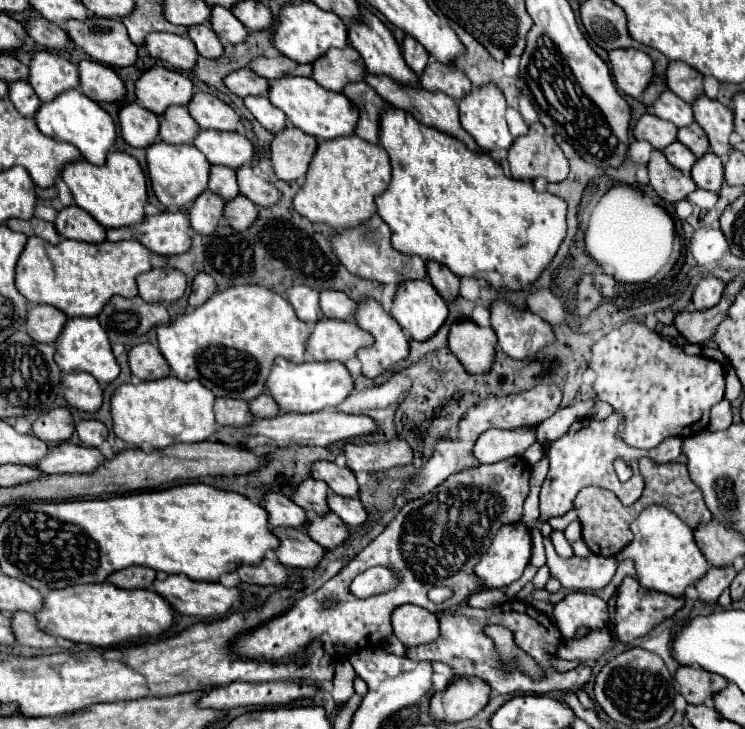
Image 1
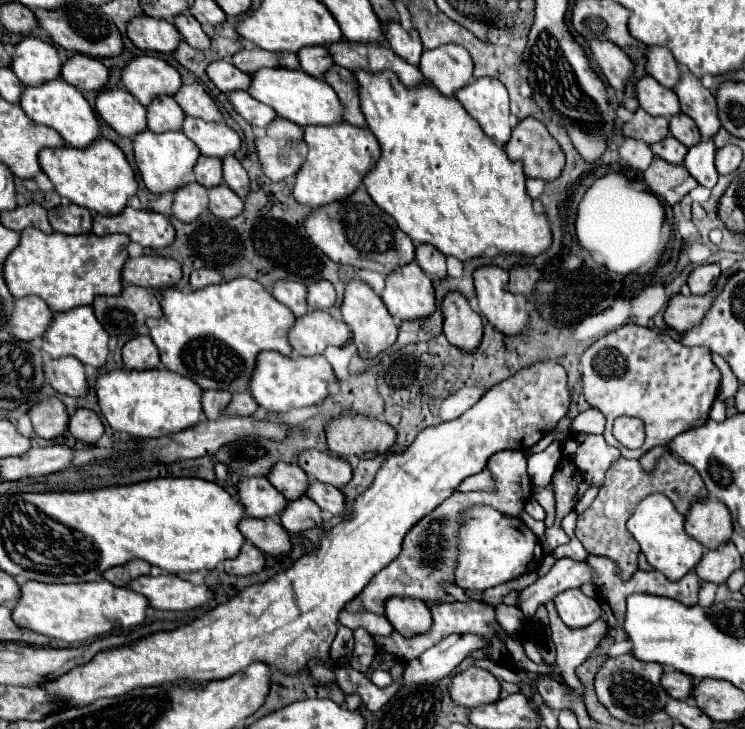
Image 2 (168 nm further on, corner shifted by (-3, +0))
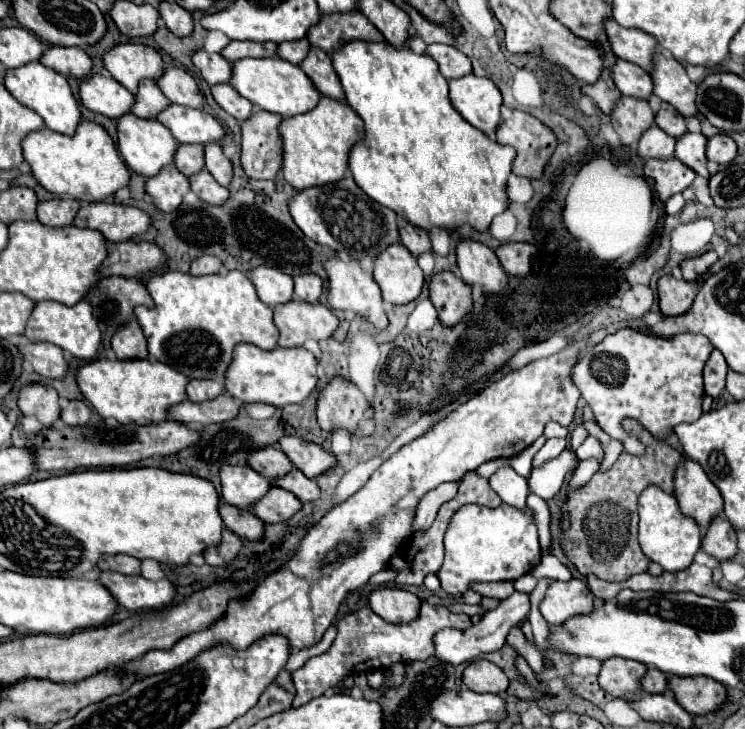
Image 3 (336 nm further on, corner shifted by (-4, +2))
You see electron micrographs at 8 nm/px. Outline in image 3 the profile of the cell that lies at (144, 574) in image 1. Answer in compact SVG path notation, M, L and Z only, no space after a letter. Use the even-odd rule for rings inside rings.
M104 556L98 562L100 570L112 570L118 574L126 574L126 576L136 576L140 574L140 560L132 558L132 556Z

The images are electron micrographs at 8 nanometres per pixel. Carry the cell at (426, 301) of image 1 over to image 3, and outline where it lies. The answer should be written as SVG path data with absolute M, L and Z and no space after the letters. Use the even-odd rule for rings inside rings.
M390 244L374 260L374 280L382 290L384 302L400 306L420 296L424 274L406 246Z

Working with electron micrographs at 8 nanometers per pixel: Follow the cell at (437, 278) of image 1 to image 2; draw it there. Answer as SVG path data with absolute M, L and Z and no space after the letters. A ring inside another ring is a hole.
M431 244L417 246L415 260L423 268L425 274L435 276L435 278L441 278L441 280L447 278L447 262L445 262L445 256L437 248L431 248Z

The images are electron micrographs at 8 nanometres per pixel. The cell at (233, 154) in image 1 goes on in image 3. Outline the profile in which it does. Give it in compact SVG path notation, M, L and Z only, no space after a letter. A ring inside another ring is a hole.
M170 104L166 106L156 120L160 120L174 136L176 142L218 142L224 136L224 130L216 118L204 110Z

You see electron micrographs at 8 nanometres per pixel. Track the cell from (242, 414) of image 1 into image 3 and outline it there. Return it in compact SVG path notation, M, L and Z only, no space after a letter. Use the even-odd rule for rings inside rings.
M190 380L186 384L186 396L192 402L204 402L220 396L224 392L224 386L216 380Z

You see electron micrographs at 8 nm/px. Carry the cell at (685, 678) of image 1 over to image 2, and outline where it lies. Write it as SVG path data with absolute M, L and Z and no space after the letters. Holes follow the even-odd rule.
M665 672L663 680L661 680L663 688L667 690L667 694L675 700L689 700L693 696L693 678L683 674L683 672Z

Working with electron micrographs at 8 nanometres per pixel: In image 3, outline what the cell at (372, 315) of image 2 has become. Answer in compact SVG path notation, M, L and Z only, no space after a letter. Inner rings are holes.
M330 258L324 262L324 270L328 274L328 304L330 308L348 310L352 314L362 314L368 318L376 328L386 328L388 318L382 304L382 294L378 284L374 282L372 274L362 270L358 260L342 260L342 258Z

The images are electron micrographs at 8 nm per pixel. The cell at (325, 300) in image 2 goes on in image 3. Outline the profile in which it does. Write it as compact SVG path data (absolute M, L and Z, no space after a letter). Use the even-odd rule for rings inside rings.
M304 272L294 276L294 294L296 298L304 302L318 302L318 296L322 292L322 278L314 272Z

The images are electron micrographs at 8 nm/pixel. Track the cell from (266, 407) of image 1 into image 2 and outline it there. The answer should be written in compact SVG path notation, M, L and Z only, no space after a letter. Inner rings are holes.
M241 392L235 394L227 412L225 414L235 414L235 416L251 416L255 410L259 408L259 404L255 402L255 398L251 396L251 392Z

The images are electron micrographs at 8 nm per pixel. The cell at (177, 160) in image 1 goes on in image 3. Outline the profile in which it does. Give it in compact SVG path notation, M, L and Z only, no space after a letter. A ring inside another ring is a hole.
M124 114L124 118L118 118L116 130L118 130L118 150L122 158L134 172L146 178L158 174L162 166L172 162L172 154L176 154L176 146L178 146L176 140L172 138L172 134L168 134L168 128L164 128L158 120L146 120L134 114Z

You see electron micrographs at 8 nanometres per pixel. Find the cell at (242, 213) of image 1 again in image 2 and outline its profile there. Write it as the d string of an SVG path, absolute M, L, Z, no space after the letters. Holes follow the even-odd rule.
M219 184L209 190L209 210L217 218L235 218L243 212L243 208L245 202L235 196L235 192L231 192L231 188L227 188L225 184Z

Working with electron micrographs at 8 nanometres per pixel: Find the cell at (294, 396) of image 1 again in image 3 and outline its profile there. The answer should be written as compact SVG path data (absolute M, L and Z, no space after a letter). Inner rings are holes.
M238 344L232 354L232 362L226 372L226 384L224 390L248 404L248 402L264 402L272 404L276 408L282 408L284 404L302 404L310 392L318 384L318 362L312 352L308 352L302 346L296 348L274 348L274 350L260 350L252 344Z

